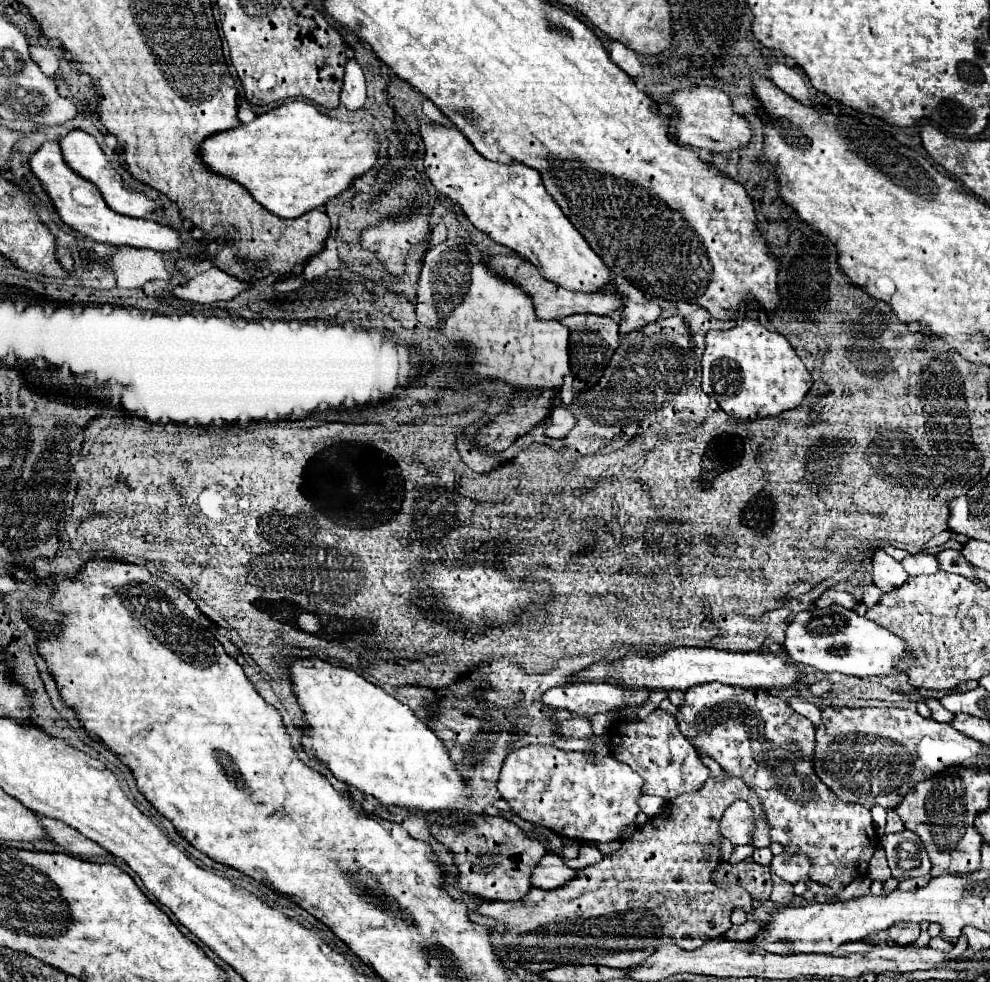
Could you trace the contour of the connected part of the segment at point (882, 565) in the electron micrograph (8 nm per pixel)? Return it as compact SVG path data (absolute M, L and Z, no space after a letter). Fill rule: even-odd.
M879 549L873 555L873 581L883 591L889 593L897 587L901 587L907 581L907 571L899 561L895 561L891 555L887 555L883 549Z

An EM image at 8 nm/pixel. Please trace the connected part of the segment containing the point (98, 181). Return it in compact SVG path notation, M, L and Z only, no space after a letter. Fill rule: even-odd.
M73 129L73 131L69 131L69 133L59 141L59 145L61 145L61 151L63 151L63 157L65 157L67 165L69 165L75 173L79 173L81 177L85 177L87 181L95 183L95 185L99 187L99 191L101 191L105 203L107 203L113 211L117 211L117 213L121 213L121 215L129 215L129 217L147 217L147 215L151 215L151 213L157 211L155 201L149 199L143 191L131 191L127 185L123 185L121 175L113 169L113 165L109 163L107 155L101 151L101 147L99 147L99 143L97 143L97 139L95 139L93 135L85 133L85 131L81 131L81 129Z

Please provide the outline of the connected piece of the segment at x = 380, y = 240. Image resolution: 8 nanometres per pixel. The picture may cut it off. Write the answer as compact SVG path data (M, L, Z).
M421 207L411 217L385 219L379 225L369 227L369 231L365 229L361 235L361 245L373 251L387 265L389 273L401 275L411 245L427 237L429 211L429 207Z

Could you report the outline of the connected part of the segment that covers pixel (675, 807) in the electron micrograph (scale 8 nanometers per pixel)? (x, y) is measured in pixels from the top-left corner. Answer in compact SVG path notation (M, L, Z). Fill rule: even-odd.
M713 775L697 791L679 795L677 799L667 801L659 817L649 819L643 829L635 829L631 839L621 839L621 849L617 853L605 855L599 863L577 871L577 877L565 887L543 891L533 887L529 895L517 903L513 901L489 901L479 907L487 917L505 921L509 937L505 939L507 947L539 947L539 949L637 949L637 941L643 937L721 937L731 927L731 911L741 907L745 913L753 909L749 893L739 885L729 885L721 889L713 883L713 873L721 863L721 831L719 821L723 811L737 799L749 801L757 809L757 817L763 815L761 801L755 791L745 785L739 777L725 775L725 779L715 779ZM525 935L537 935L541 939L521 939Z

